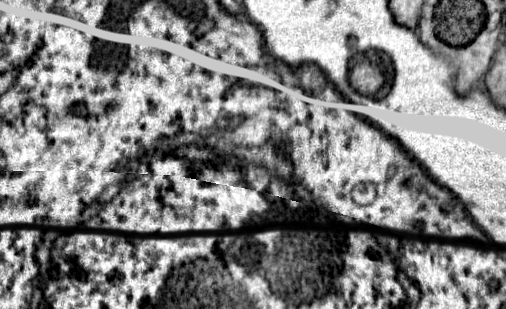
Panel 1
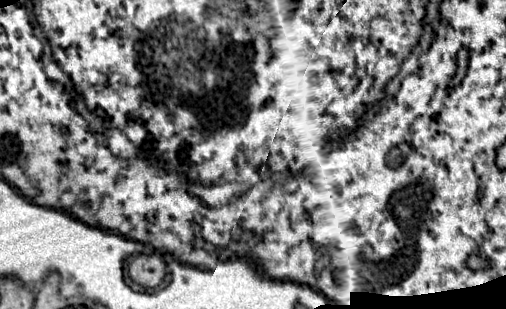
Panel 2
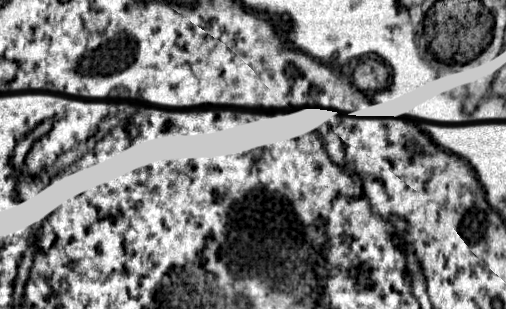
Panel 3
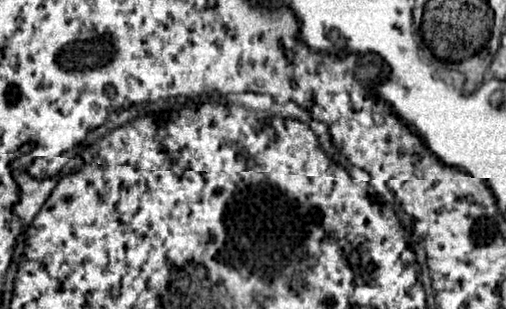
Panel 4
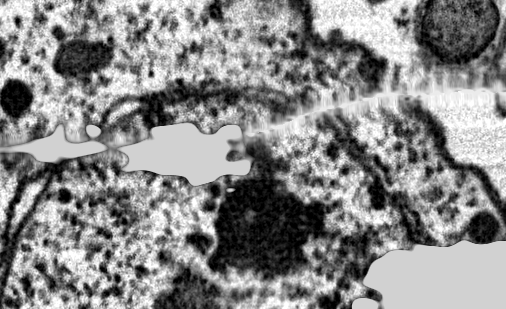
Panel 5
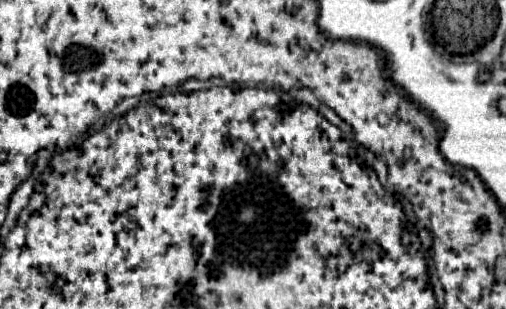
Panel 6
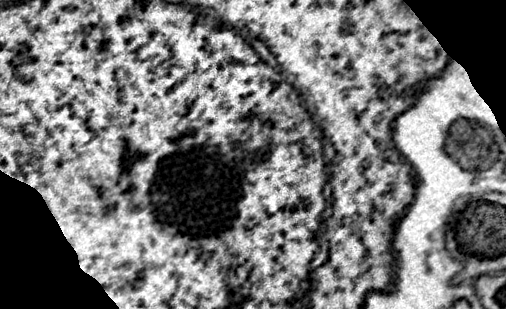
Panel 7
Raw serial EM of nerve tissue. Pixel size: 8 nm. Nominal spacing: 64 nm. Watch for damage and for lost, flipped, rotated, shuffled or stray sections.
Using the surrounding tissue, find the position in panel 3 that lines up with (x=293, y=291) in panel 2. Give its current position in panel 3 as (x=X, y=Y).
(x=244, y=2)

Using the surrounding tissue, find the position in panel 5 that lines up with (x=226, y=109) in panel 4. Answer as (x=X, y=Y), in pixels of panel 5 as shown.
(x=230, y=110)

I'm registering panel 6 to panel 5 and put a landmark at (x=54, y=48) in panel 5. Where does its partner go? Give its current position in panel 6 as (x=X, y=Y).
(x=58, y=48)

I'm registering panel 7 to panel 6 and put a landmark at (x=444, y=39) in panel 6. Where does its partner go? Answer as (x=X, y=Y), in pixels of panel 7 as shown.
(x=454, y=228)

